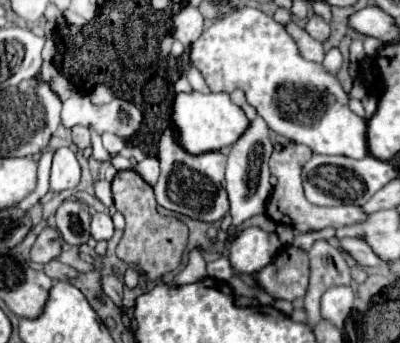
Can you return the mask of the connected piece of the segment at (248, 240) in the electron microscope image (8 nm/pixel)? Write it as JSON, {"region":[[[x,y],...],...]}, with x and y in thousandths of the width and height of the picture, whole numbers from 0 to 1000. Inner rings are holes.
{"region":[[[615,662],[595,679],[595,691],[575,714],[575,767],[595,796],[635,802],[665,767],[695,743],[705,708],[690,679],[670,679],[655,662]]]}

